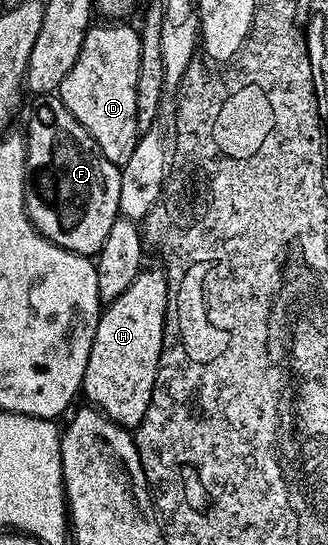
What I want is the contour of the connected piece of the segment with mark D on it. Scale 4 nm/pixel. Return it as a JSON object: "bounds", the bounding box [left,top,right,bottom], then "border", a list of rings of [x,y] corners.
{"bounds":[57,22,140,166],"border":[[[98,22],[86,31],[84,46],[80,46],[80,58],[76,58],[76,66],[68,70],[64,82],[57,90],[64,106],[88,130],[90,137],[100,146],[104,158],[119,166],[132,158],[132,150],[136,150],[139,138],[136,122],[136,74],[140,70],[140,32],[137,27],[129,28],[126,22]]]}

